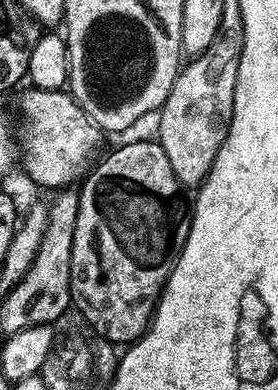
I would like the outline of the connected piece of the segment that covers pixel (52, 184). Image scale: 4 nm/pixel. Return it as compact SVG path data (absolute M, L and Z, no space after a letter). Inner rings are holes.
M30 88L28 92L29 94L22 99L21 105L25 108L26 121L25 141L23 137L23 165L25 161L25 169L29 172L30 179L45 189L53 189L52 191L76 186L90 172L94 164L93 156L101 149L103 130L92 121L85 108L68 92L59 89L43 91L34 88Z

